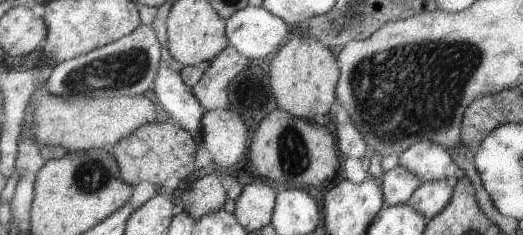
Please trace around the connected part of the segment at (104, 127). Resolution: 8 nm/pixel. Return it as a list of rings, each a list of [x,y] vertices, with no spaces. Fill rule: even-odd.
[[[46,83],[40,85],[32,95],[22,133],[33,130],[41,145],[59,145],[68,152],[90,149],[113,149],[122,139],[129,137],[136,129],[157,121],[157,105],[147,95],[109,98],[64,98],[52,95]]]

